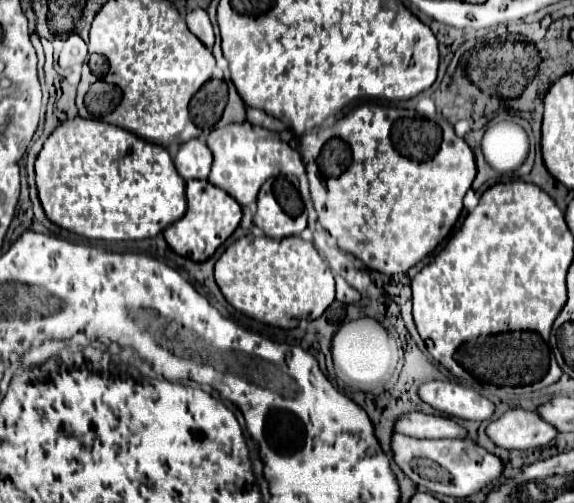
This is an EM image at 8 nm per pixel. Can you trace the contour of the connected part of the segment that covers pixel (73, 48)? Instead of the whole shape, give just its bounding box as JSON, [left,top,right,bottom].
[59,34,87,68]

